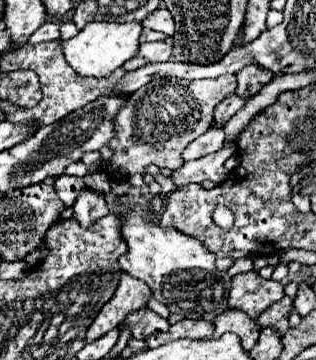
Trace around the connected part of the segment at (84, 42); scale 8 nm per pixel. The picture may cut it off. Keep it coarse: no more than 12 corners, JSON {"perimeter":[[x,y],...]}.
{"perimeter":[[99,23],[63,41],[83,77],[109,77],[139,51],[141,23]]}

